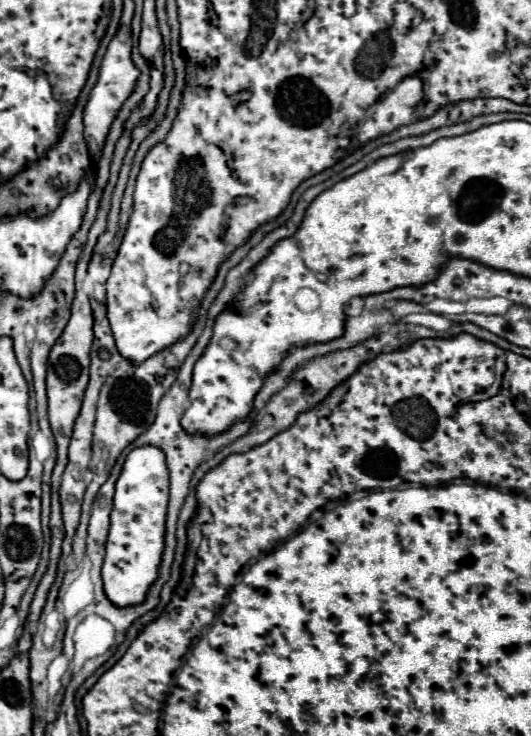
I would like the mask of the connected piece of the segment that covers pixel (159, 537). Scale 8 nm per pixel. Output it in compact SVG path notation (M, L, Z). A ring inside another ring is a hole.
M150 446L134 448L124 462L116 482L114 508L110 514L110 534L106 540L106 558L102 566L106 596L116 606L140 604L146 598L150 584L158 578L158 566L164 550L166 500L156 502L154 480L150 478Z

